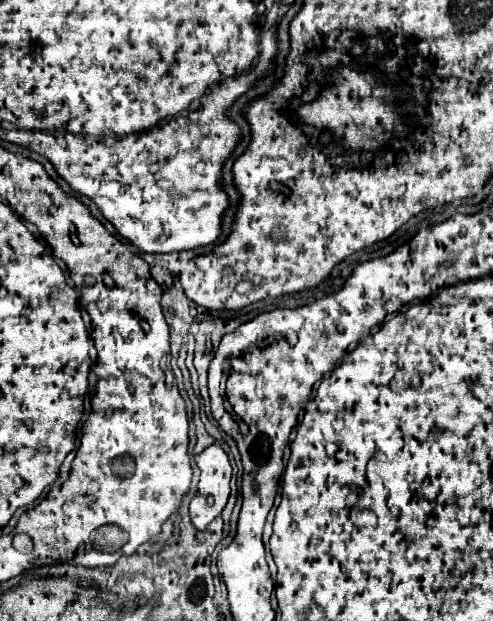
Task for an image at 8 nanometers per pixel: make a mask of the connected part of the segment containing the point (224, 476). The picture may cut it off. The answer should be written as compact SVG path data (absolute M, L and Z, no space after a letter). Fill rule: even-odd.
M213 444L199 454L197 466L201 470L201 480L189 510L195 528L205 530L221 514L229 500L231 464L225 450L219 444Z

